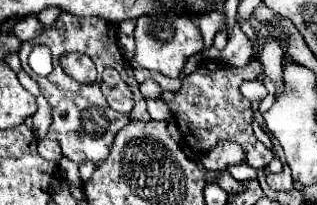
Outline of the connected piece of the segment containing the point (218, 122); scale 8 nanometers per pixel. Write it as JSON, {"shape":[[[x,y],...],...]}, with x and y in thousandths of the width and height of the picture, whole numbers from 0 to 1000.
{"shape":[[[801,288],[789,298],[770,337],[719,317],[719,307],[681,307],[681,298],[656,298],[637,307],[618,346],[606,346],[568,444],[536,454],[536,444],[511,444],[505,483],[530,502],[543,571],[580,668],[580,688],[618,737],[618,746],[650,746],[656,727],[669,727],[688,688],[738,688],[751,707],[770,717],[776,737],[776,795],[801,824],[820,815],[845,815],[845,795],[858,785],[858,737],[826,707],[801,649],[795,649],[795,522],[789,493],[763,473],[763,454],[751,444],[757,405],[770,385],[808,385],[808,366],[826,356],[826,317]]]}

